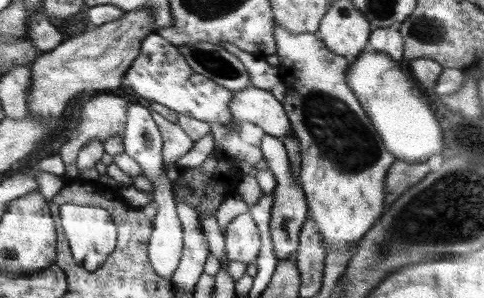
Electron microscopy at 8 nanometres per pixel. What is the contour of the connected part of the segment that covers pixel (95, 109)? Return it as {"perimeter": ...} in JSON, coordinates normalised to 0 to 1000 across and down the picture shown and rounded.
{"perimeter":[[[207,312],[171,346],[165,416],[126,493],[124,520],[134,560],[153,550],[169,490],[192,466],[215,477],[233,453],[252,453],[254,463],[267,349],[233,312]]]}

